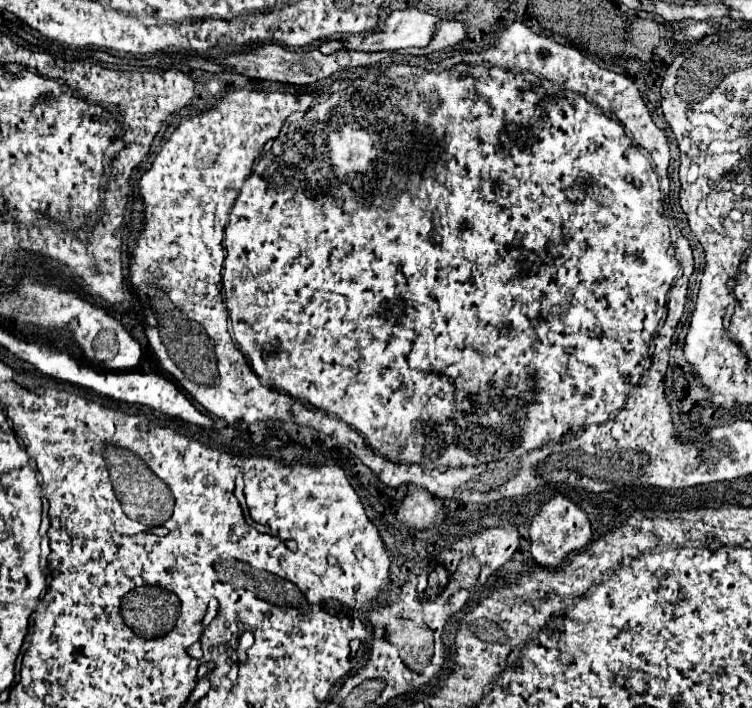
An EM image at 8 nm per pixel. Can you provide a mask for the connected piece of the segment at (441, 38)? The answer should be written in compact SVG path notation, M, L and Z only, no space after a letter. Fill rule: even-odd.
M452 19L452 21L444 21L442 25L438 25L432 43L426 49L410 49L410 51L402 49L398 53L400 55L406 55L406 53L410 53L410 55L426 55L426 53L432 53L432 51L442 51L442 49L452 47L456 43L462 43L466 39L468 39L468 27L464 23ZM460 25L462 25L462 33L460 33Z

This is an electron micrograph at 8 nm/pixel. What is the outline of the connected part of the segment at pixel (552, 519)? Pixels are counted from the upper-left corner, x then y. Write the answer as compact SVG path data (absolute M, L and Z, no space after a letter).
M556 495L540 507L530 525L530 551L532 557L544 567L560 567L572 553L582 551L592 539L592 529L586 513L576 507L568 497Z

